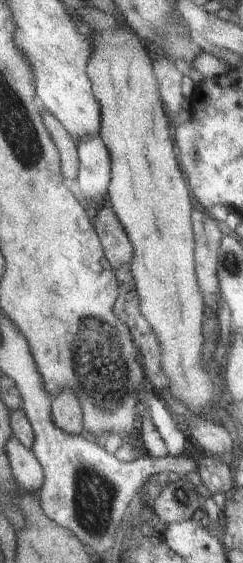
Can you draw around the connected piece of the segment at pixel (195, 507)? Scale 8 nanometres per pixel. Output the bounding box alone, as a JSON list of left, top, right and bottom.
[152,477,203,524]

